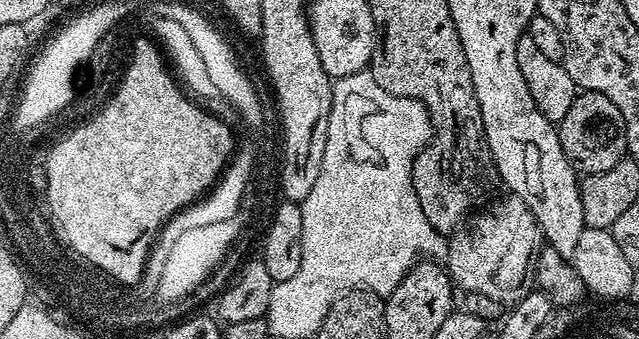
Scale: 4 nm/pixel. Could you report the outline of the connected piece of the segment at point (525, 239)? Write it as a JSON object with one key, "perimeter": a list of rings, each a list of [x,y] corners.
{"perimeter":[[[514,195],[505,197],[462,224],[446,248],[446,270],[453,283],[466,293],[482,294],[497,304],[510,304],[519,297],[542,236],[528,205]]]}

